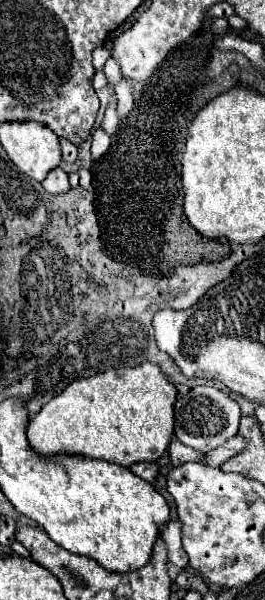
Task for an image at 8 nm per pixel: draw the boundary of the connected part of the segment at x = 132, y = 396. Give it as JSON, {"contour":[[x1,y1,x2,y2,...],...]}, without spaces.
{"contour":[[144,362,134,368,106,370,92,378,74,380,64,388,64,392,60,392,44,408,40,408,40,412,28,424,28,444,38,456,84,456,114,462,124,468,130,468,138,462,154,462,164,454,174,434,174,402,176,388,152,362]]}

